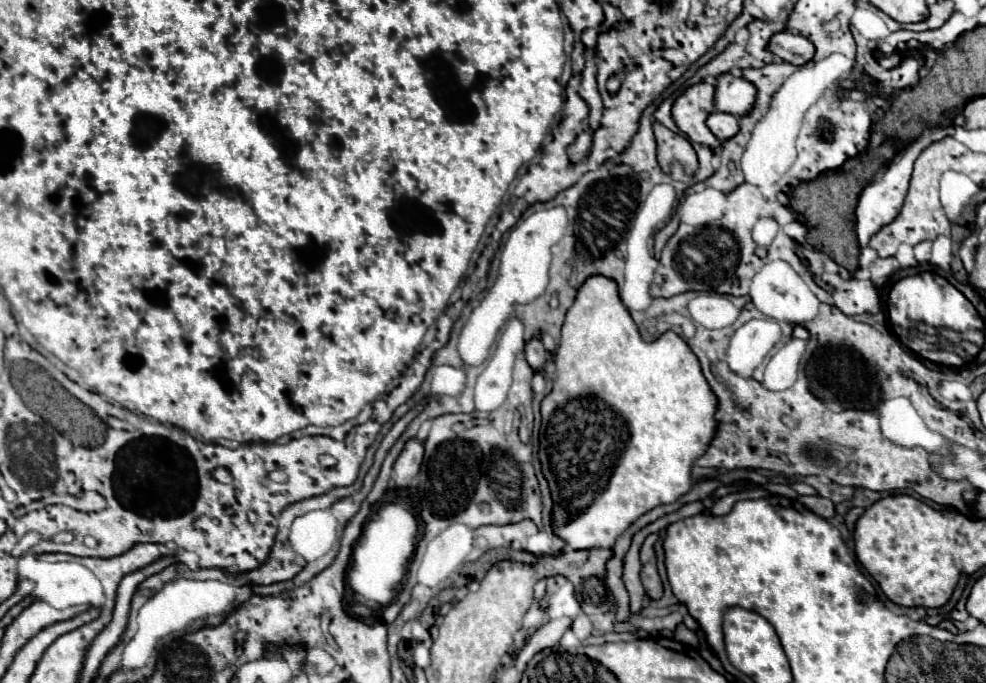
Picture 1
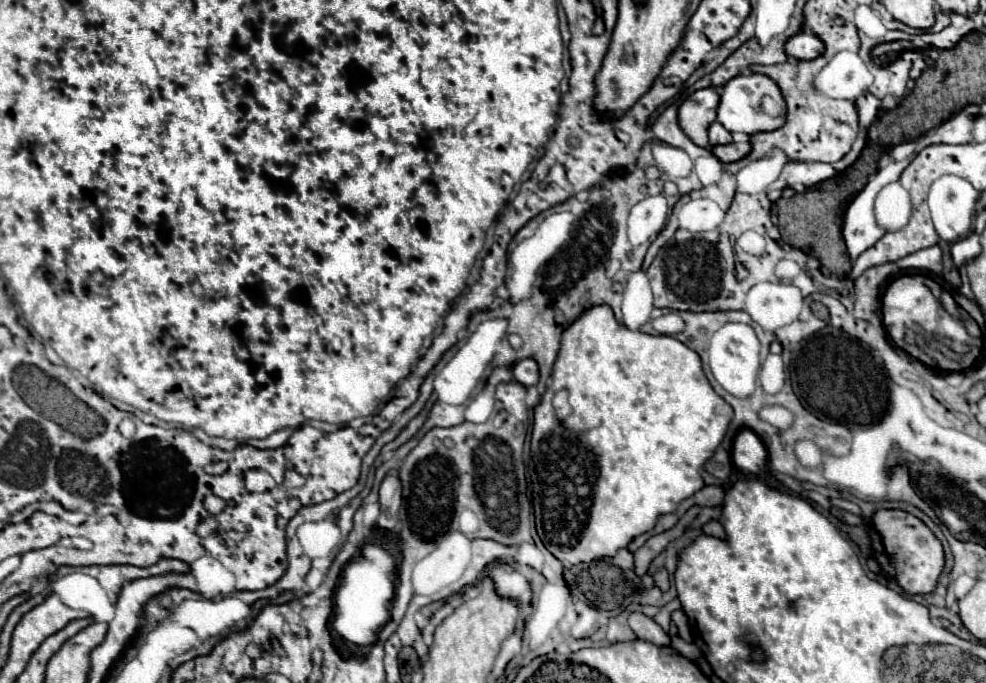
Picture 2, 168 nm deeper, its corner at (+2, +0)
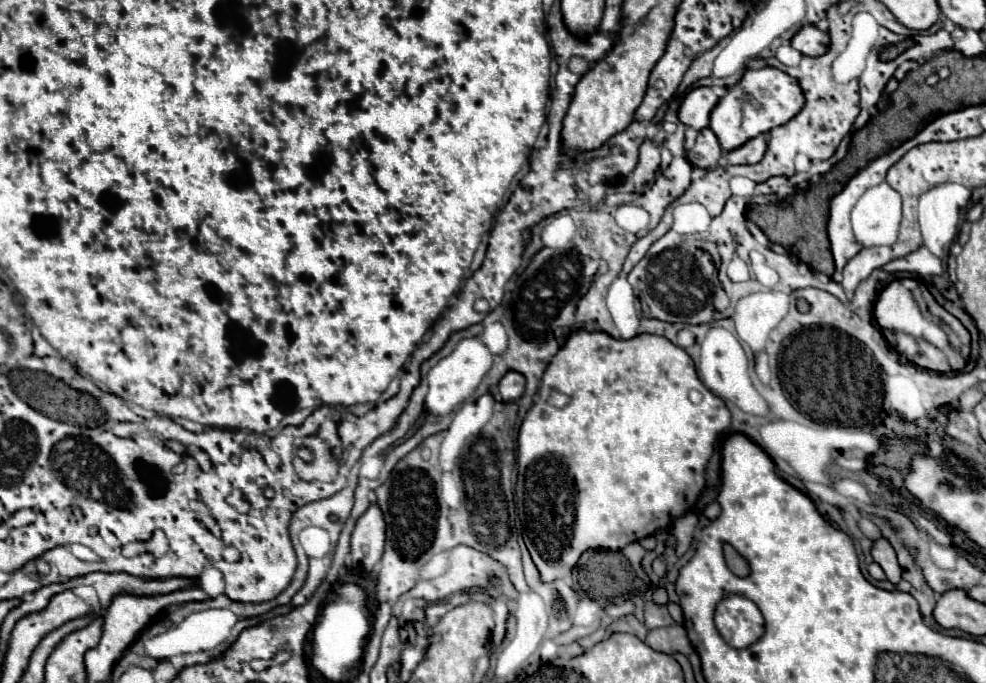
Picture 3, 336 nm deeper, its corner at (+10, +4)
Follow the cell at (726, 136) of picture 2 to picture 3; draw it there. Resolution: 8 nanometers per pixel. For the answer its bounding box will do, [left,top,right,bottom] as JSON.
[685,129,721,169]

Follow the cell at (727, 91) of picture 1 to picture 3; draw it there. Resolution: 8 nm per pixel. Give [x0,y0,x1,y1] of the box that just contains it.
[711,67,805,151]

